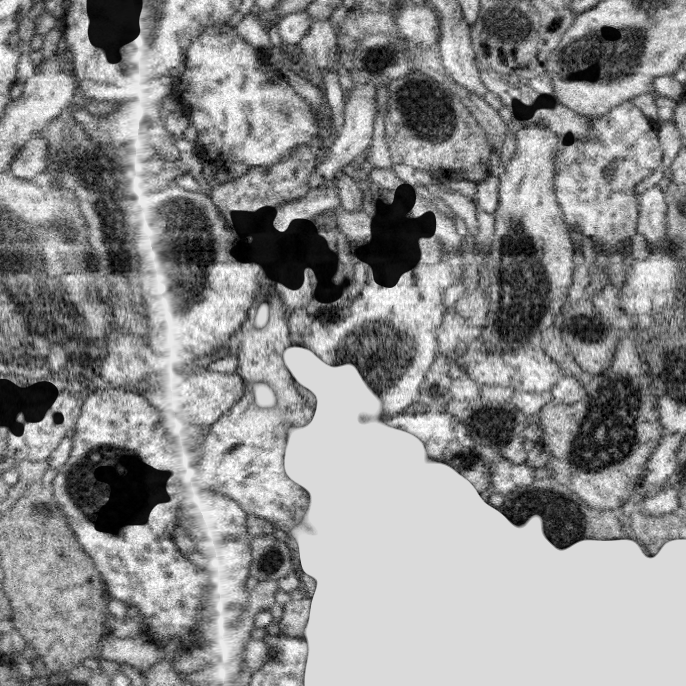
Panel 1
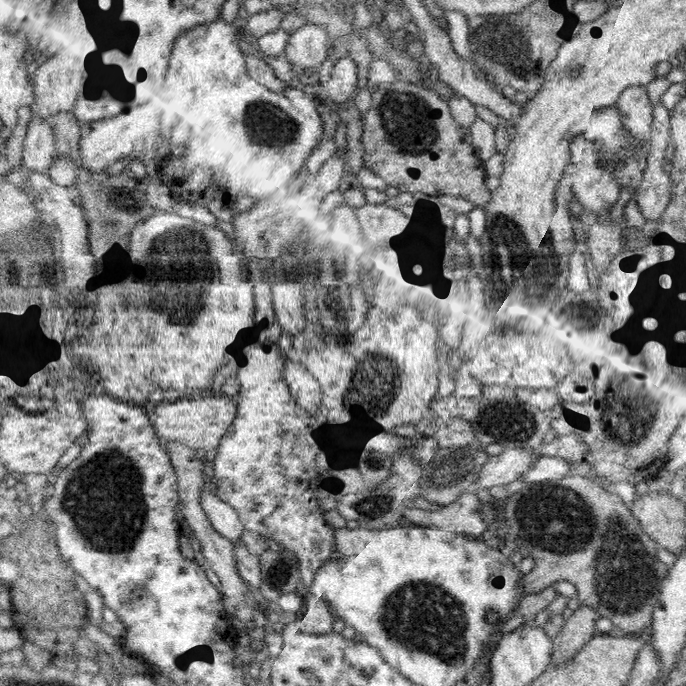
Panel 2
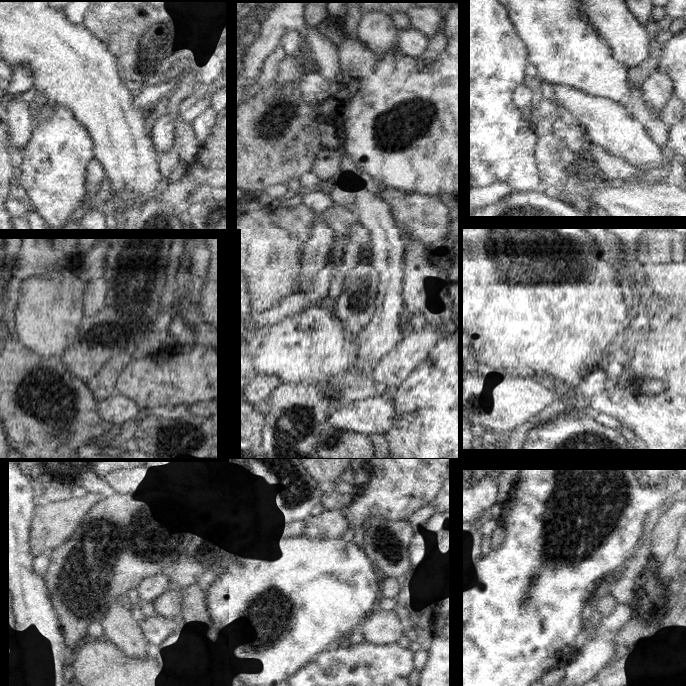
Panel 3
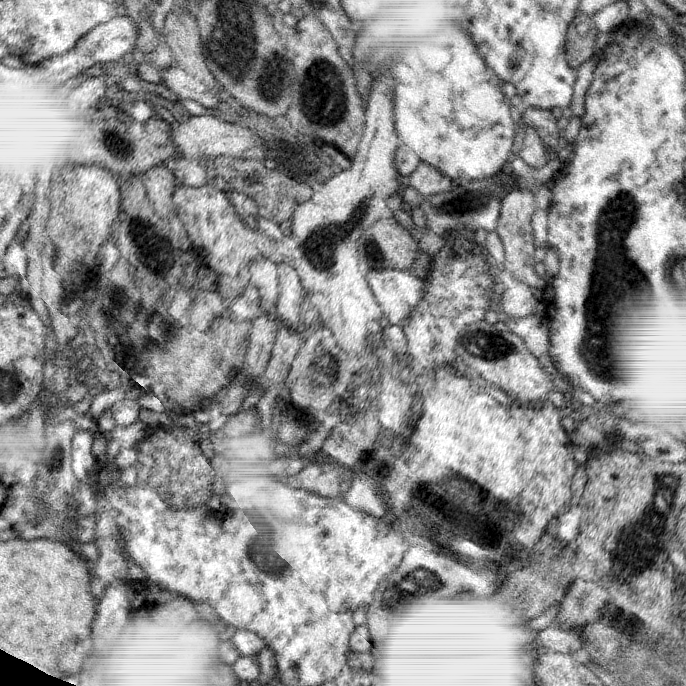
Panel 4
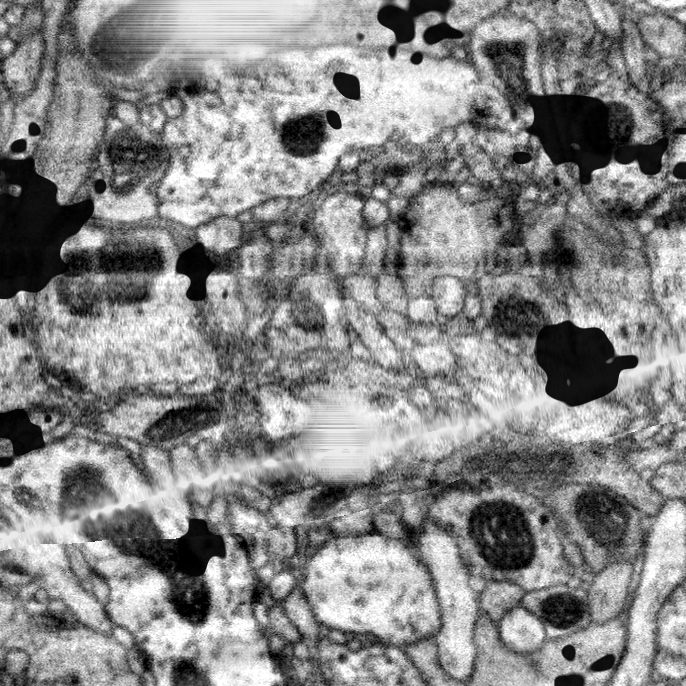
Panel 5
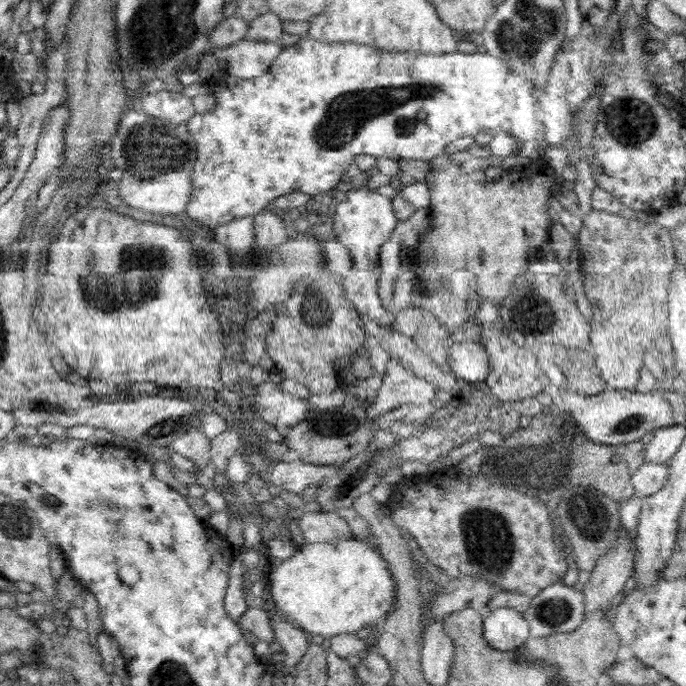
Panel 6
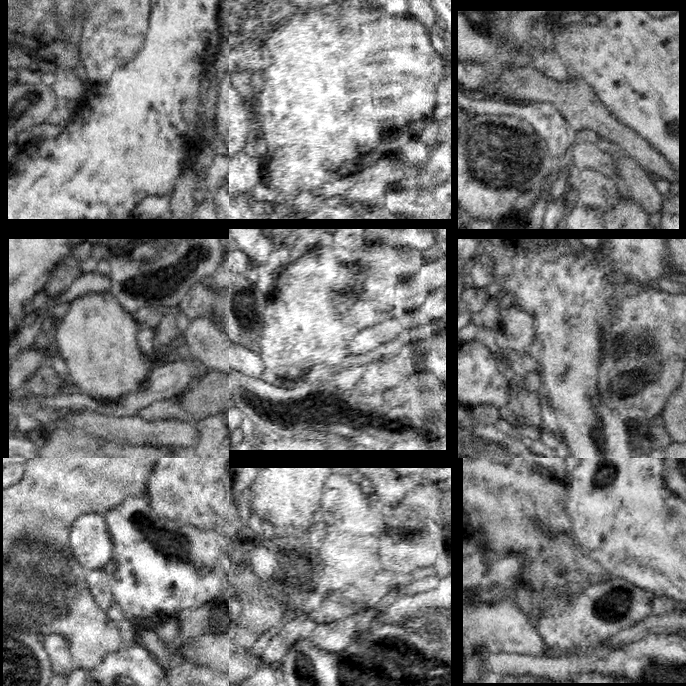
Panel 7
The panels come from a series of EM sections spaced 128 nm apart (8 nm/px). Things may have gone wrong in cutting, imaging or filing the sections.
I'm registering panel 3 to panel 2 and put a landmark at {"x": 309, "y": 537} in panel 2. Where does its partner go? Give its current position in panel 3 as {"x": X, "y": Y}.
{"x": 368, "y": 522}

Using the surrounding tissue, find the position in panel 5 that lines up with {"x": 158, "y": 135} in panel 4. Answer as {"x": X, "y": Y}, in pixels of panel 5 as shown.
{"x": 596, "y": 413}

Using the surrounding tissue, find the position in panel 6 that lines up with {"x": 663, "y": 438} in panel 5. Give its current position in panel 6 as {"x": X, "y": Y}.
{"x": 647, "y": 442}

